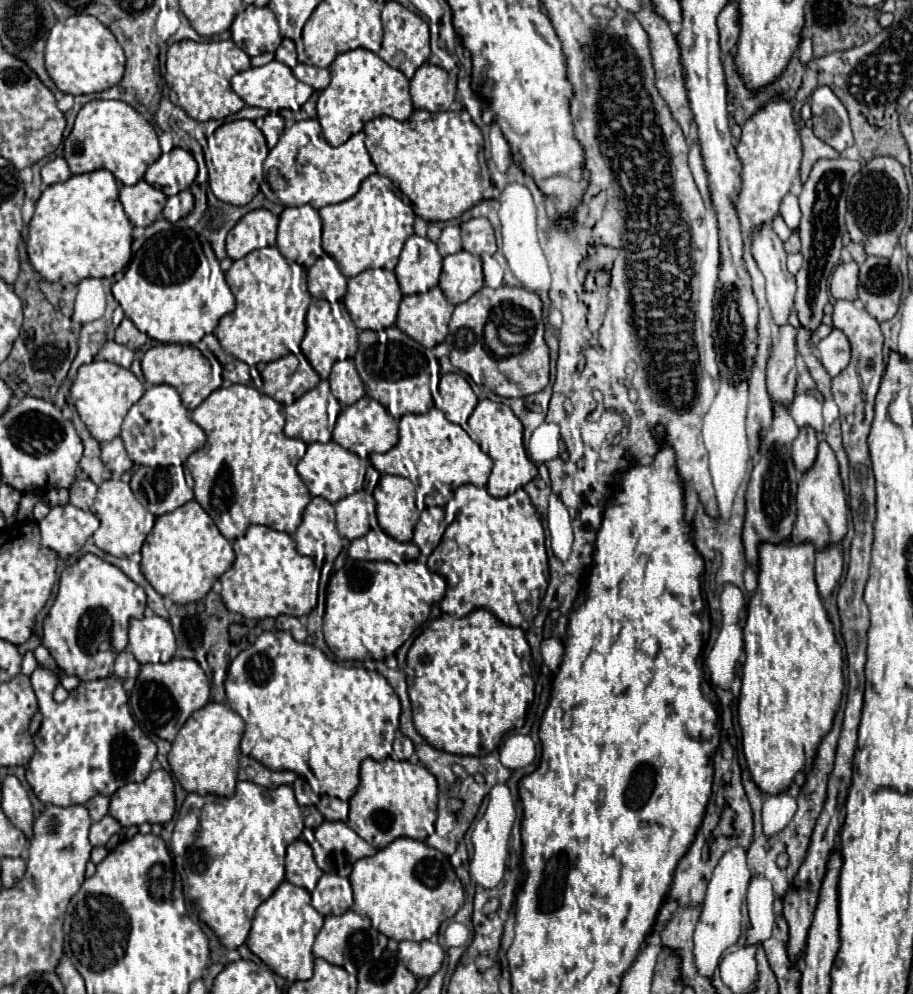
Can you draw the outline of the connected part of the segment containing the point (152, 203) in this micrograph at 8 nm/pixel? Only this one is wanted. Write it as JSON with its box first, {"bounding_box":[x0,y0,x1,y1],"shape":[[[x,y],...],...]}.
{"bounding_box":[118,179,166,227],"shape":[[[144,179],[132,187],[122,187],[118,199],[122,201],[126,215],[136,227],[152,225],[166,203],[166,195],[160,189],[148,185]]]}

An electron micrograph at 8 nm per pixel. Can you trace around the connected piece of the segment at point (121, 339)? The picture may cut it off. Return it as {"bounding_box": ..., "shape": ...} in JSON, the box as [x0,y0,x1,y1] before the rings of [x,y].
{"bounding_box":[116,317,146,349],"shape":[[[124,317],[116,329],[116,341],[130,347],[130,349],[138,349],[146,343],[146,335],[142,331],[138,331],[128,317]]]}

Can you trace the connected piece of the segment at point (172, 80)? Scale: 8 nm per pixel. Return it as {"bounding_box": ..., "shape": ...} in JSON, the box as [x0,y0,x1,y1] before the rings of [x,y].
{"bounding_box":[166,39,250,121],"shape":[[[184,39],[170,45],[168,49],[166,83],[178,95],[178,101],[176,101],[178,107],[182,107],[192,119],[196,121],[224,119],[244,107],[244,101],[232,91],[230,80],[236,73],[246,69],[250,69],[250,57],[240,47],[236,47],[232,40],[196,43],[196,41]]]}

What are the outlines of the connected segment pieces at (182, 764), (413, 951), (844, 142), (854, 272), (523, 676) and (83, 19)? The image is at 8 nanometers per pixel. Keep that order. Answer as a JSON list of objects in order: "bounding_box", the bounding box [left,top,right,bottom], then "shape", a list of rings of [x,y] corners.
[{"bounding_box":[168,703,244,797],"shape":[[[208,703],[206,707],[194,711],[184,727],[178,731],[172,751],[168,755],[170,769],[178,783],[188,793],[200,795],[222,795],[232,797],[236,787],[238,759],[240,759],[240,739],[244,733],[242,717],[222,703]]]},{"bounding_box":[398,941,444,977],"shape":[[[402,941],[398,947],[398,957],[416,977],[432,977],[444,961],[444,949],[434,941]]]},{"bounding_box":[810,87,854,153],"shape":[[[818,87],[810,97],[810,105],[814,123],[812,129],[816,137],[820,137],[838,153],[854,145],[848,111],[830,87]]]},{"bounding_box":[830,263,858,301],"shape":[[[840,263],[830,281],[830,293],[834,299],[848,299],[856,301],[858,297],[858,265],[852,263]]]},{"bounding_box":[408,609,534,755],"shape":[[[476,609],[466,617],[440,615],[424,629],[408,651],[408,695],[412,703],[414,727],[436,749],[454,755],[488,755],[500,745],[508,731],[525,723],[528,703],[534,699],[534,679],[530,669],[530,645],[520,627],[504,625],[488,609]]]},{"bounding_box":[44,15,124,95],"shape":[[[72,15],[64,21],[58,21],[46,43],[44,51],[46,71],[62,93],[84,95],[84,93],[100,93],[114,85],[124,75],[124,51],[118,45],[116,37],[108,27],[104,27],[92,15]]]}]

